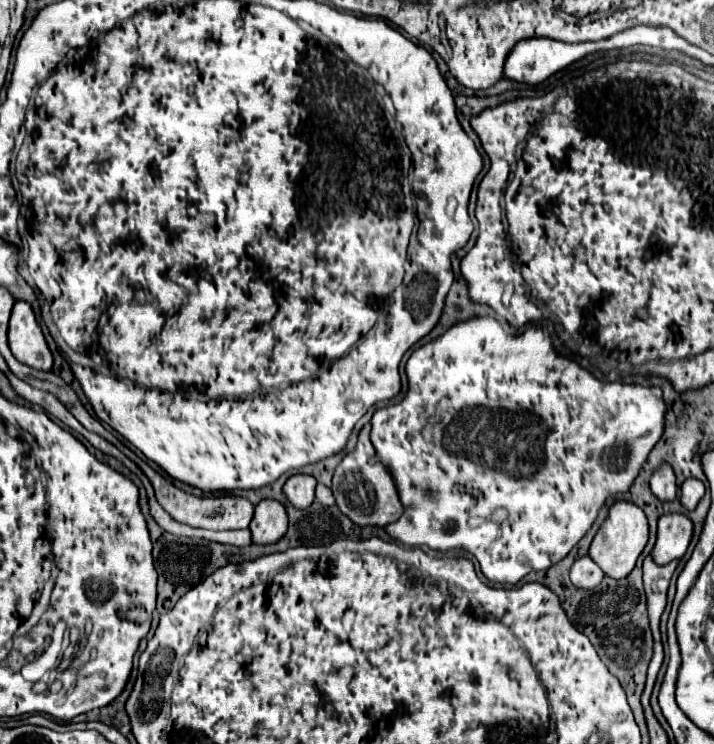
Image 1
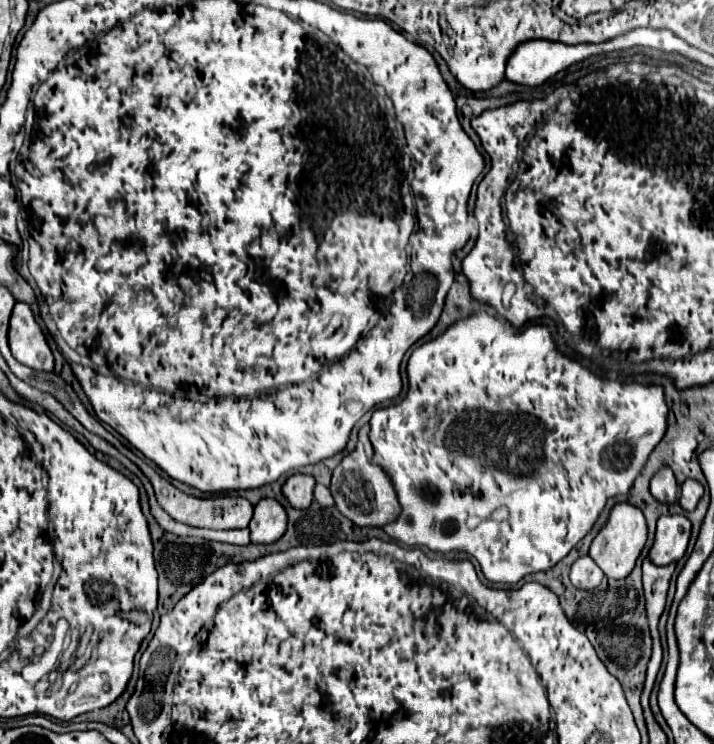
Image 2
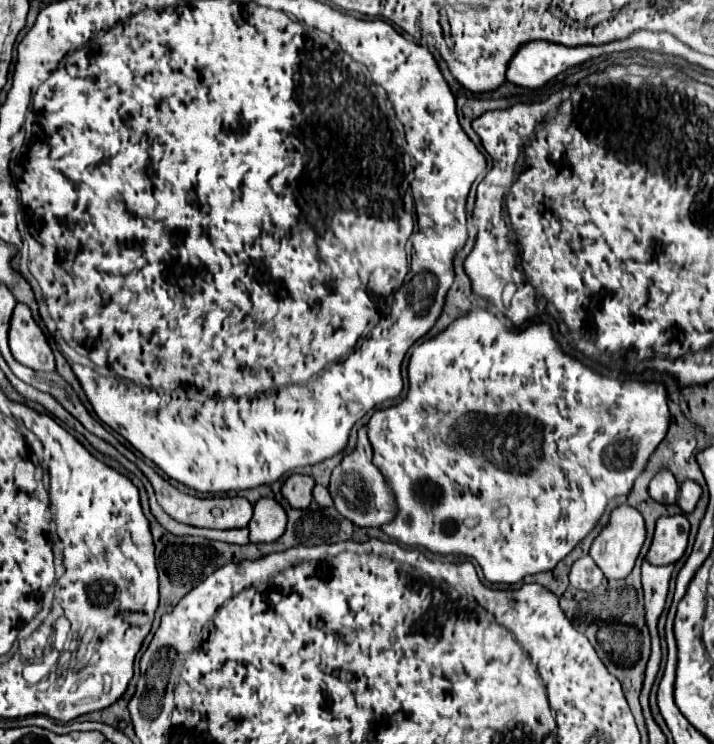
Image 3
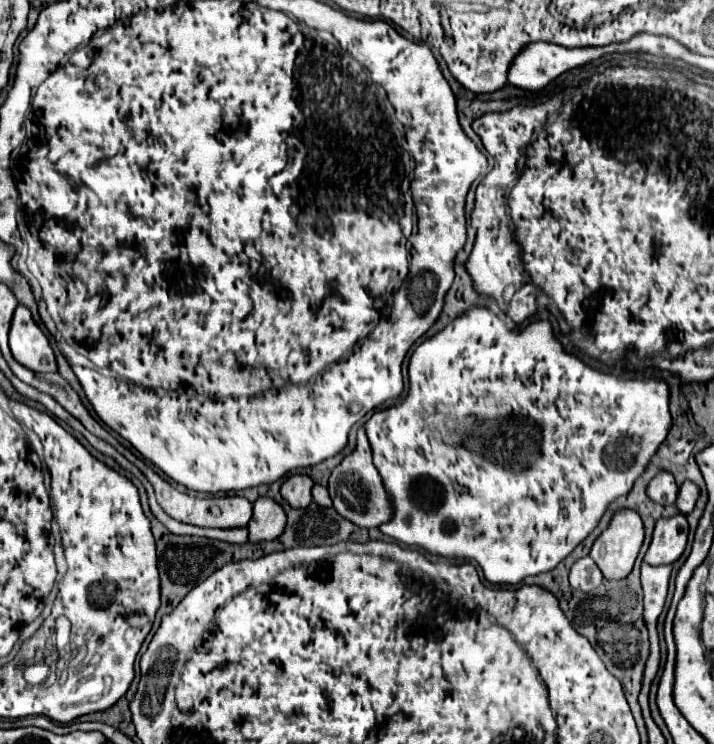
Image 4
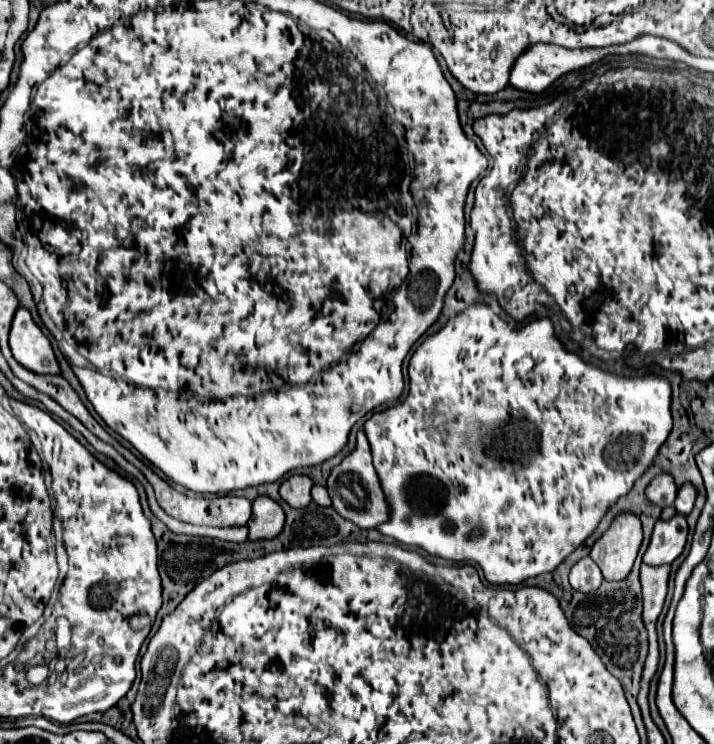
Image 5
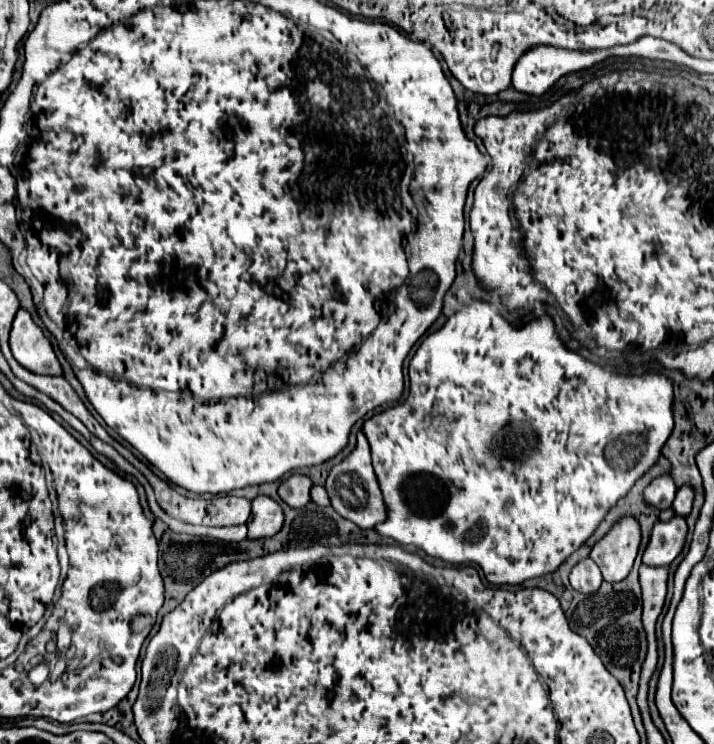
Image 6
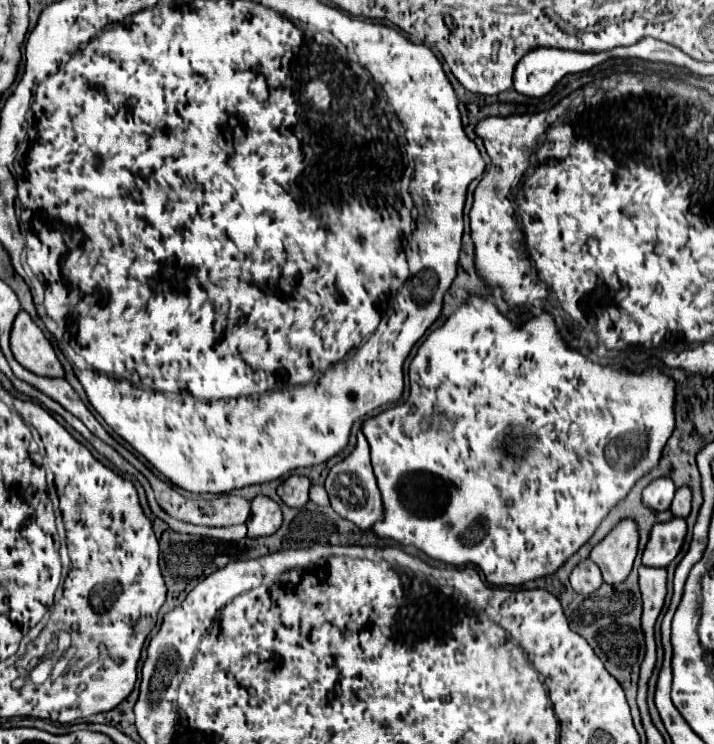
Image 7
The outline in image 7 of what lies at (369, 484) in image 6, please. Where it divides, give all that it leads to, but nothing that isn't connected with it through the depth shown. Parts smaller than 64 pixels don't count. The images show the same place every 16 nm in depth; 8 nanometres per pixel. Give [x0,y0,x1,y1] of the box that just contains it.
[324,434,384,530]

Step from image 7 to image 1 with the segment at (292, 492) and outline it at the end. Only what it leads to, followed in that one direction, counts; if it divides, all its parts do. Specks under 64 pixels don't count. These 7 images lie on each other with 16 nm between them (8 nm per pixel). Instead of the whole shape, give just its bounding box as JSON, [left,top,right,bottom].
[284,474,316,508]

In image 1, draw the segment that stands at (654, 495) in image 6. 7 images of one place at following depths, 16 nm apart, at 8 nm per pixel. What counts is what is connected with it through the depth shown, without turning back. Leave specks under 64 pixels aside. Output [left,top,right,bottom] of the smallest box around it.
[650,462,676,500]

